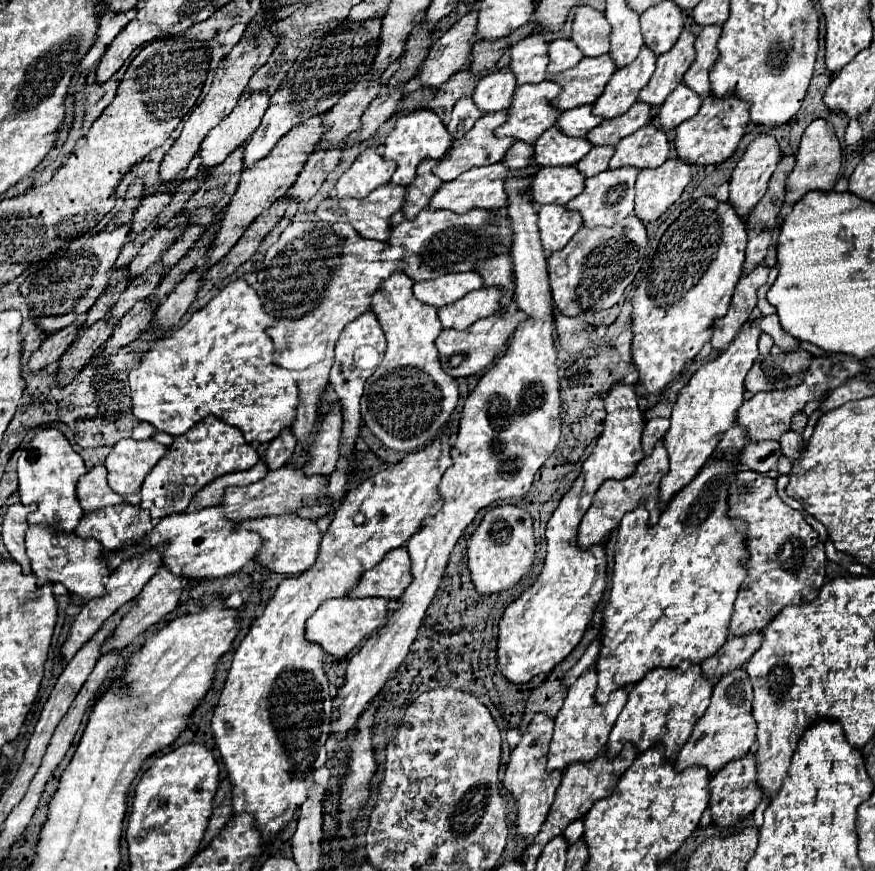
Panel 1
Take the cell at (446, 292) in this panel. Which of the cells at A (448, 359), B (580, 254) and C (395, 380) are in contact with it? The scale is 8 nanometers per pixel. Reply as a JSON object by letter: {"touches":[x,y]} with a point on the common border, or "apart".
{"A":"apart","B":"apart","C":{"touches":[421,300]}}

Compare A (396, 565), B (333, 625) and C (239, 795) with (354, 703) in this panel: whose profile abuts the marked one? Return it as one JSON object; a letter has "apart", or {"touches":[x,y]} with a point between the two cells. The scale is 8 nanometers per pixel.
{"A":{"touches":[410,571]},"B":{"touches":[374,631]},"C":{"touches":[437,493]}}

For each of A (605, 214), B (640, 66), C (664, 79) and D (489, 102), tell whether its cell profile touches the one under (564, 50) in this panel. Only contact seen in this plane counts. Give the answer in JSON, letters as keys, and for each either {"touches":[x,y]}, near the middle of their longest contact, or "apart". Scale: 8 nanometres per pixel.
{"A":"apart","B":"apart","C":"apart","D":"apart"}

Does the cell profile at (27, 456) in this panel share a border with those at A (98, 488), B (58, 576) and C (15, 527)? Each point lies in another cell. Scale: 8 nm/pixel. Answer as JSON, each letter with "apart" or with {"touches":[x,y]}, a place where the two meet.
{"A":{"touches":[76,492]},"B":{"touches":[52,528]},"C":{"touches":[27,505]}}

